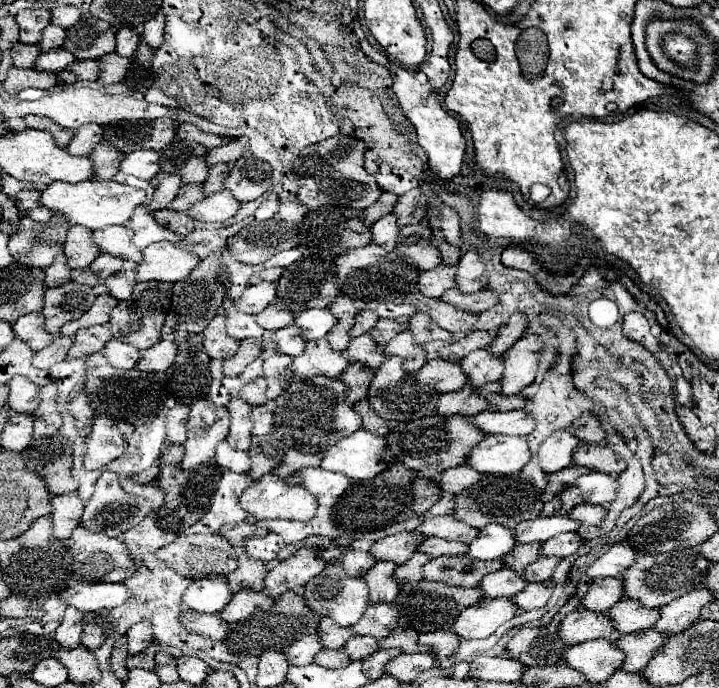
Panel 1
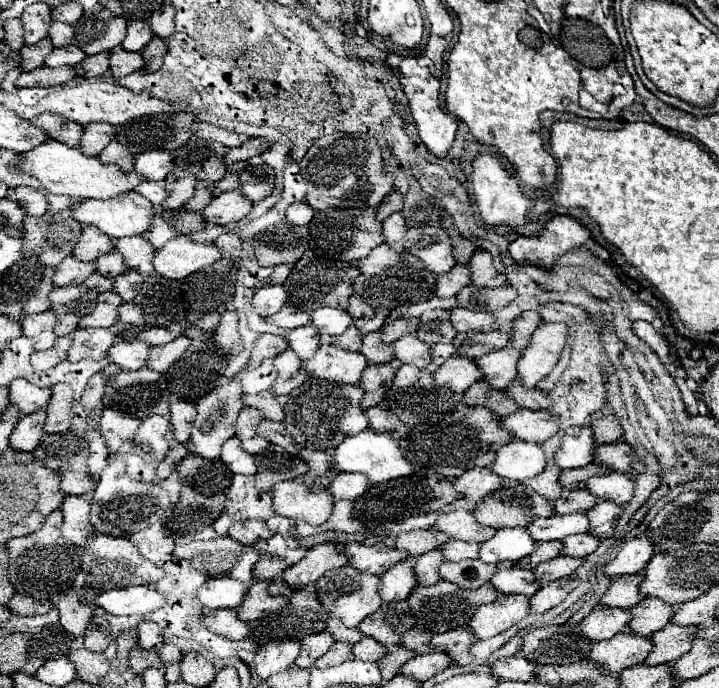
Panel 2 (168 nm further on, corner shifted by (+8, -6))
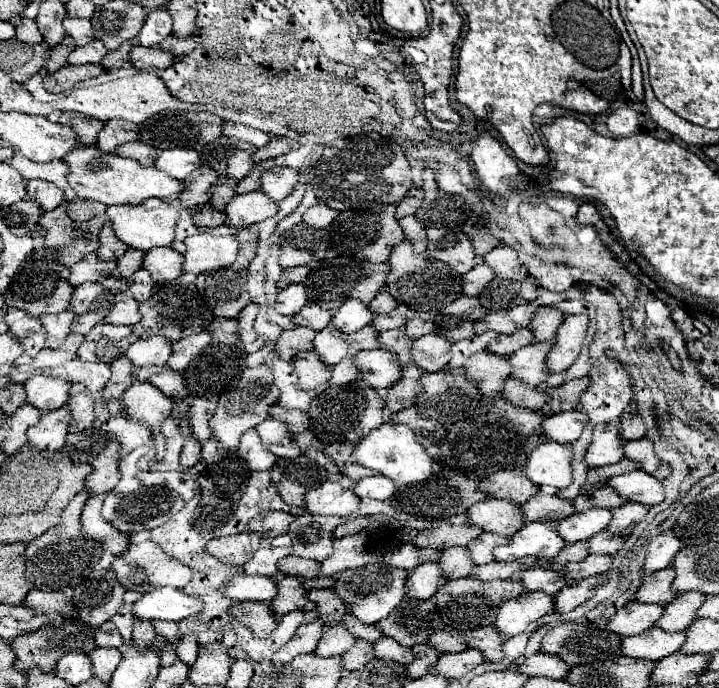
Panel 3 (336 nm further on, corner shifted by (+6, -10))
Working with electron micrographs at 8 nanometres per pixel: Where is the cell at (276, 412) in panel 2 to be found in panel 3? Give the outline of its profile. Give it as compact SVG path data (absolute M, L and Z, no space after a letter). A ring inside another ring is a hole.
M278 404L270 406L270 416L274 416L276 420L284 422L288 426L288 430L292 430L292 434L302 432L308 428L308 414L302 410L292 410L292 408L282 408Z

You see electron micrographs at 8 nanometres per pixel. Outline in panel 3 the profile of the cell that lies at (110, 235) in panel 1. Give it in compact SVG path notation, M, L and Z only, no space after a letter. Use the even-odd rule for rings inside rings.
M152 248L144 252L144 266L156 282L172 280L180 276L182 254L174 252L172 248Z

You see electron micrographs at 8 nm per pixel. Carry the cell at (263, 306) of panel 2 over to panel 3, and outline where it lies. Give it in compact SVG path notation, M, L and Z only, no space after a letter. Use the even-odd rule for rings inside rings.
M290 284L288 288L280 290L280 294L276 296L274 310L276 310L278 314L292 316L292 314L300 312L300 308L302 308L306 302L308 302L306 286L304 286L304 284Z

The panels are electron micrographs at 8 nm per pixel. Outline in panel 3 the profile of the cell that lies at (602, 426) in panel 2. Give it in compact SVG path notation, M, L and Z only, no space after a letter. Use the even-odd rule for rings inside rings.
M626 414L626 418L620 420L620 438L624 440L638 440L644 438L646 428L638 414Z

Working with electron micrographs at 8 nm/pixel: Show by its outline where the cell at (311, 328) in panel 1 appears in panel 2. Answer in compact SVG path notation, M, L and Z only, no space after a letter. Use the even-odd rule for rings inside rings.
M318 308L312 314L312 324L318 326L320 334L325 334L320 337L320 346L330 343L330 336L338 336L344 334L348 326L354 324L354 318L340 308Z

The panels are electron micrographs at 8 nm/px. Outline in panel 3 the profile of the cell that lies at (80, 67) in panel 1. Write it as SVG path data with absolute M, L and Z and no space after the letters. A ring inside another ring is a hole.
M124 42L124 44L120 44L120 48L118 48L118 50L114 50L114 52L108 52L108 54L102 58L100 66L102 66L104 70L110 70L110 68L120 68L120 66L124 66L124 64L128 62L128 52L130 52L130 48L132 48L132 44L130 44L130 42Z

